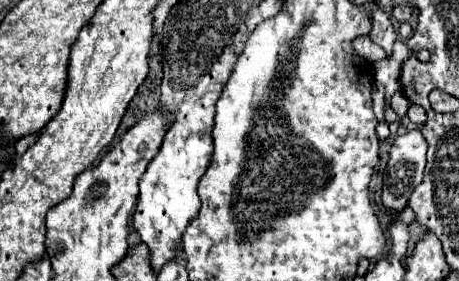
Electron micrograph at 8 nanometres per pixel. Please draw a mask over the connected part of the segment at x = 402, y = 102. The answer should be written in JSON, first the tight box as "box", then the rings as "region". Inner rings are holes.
{"box":[390,91,410,116],"region":[[[398,91],[393,95],[390,106],[399,116],[405,116],[409,109],[410,102],[402,91]]]}

